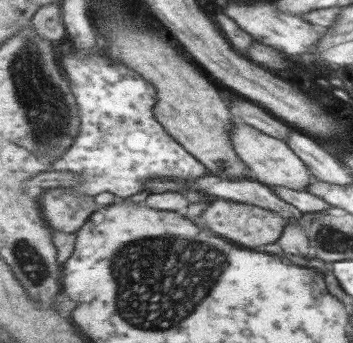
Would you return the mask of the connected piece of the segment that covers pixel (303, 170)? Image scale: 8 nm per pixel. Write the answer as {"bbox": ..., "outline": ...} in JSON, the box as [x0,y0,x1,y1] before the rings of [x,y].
{"bbox":[231,123,317,191],"outline":[[[246,123],[243,126],[237,125],[235,130],[231,130],[231,139],[233,139],[233,146],[235,146],[239,157],[247,163],[253,175],[257,177],[257,181],[264,185],[270,187],[287,186],[293,190],[307,191],[311,184],[317,182],[317,178],[309,170],[307,163],[286,141],[269,136],[269,134],[265,134],[265,132],[261,132],[261,130],[257,130],[254,126]]]}

